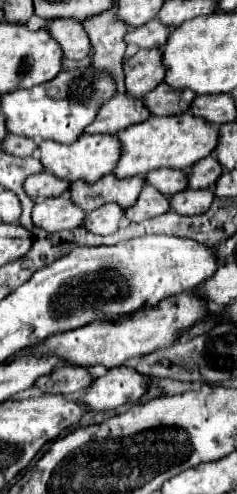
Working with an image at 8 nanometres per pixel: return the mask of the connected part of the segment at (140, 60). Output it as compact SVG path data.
M138 50L134 56L126 58L124 74L128 94L146 96L146 92L152 92L162 82L162 76L166 76L166 68L162 68L162 50Z

